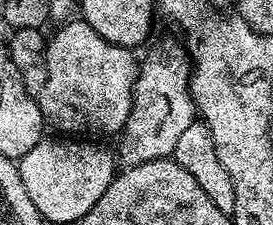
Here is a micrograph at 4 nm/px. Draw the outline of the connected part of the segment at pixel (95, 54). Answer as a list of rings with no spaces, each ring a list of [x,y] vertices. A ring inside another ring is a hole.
[[[71,19],[64,22],[58,29],[60,29],[53,37],[48,38],[45,48],[45,58],[47,59],[47,80],[46,86],[43,91],[40,92],[38,97],[38,105],[46,124],[50,128],[57,128],[65,133],[65,135],[84,135],[92,137],[91,135],[113,135],[120,134],[122,129],[126,125],[126,121],[130,115],[130,109],[133,106],[133,91],[134,83],[137,81],[137,70],[139,68],[139,61],[136,61],[136,54],[121,45],[113,44],[109,40],[103,39],[97,31],[87,22],[80,19]]]

